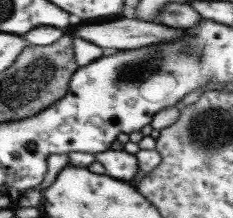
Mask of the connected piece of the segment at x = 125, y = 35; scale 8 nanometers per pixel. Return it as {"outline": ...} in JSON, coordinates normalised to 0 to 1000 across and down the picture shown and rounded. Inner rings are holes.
{"outline":[[[489,83],[498,101],[464,110],[343,110],[326,119],[326,165],[386,193],[395,211],[429,220],[489,220],[489,229],[558,229],[601,211],[644,211],[682,193],[785,179],[785,133],[725,128],[661,101],[601,101],[601,92],[541,92]]]}

